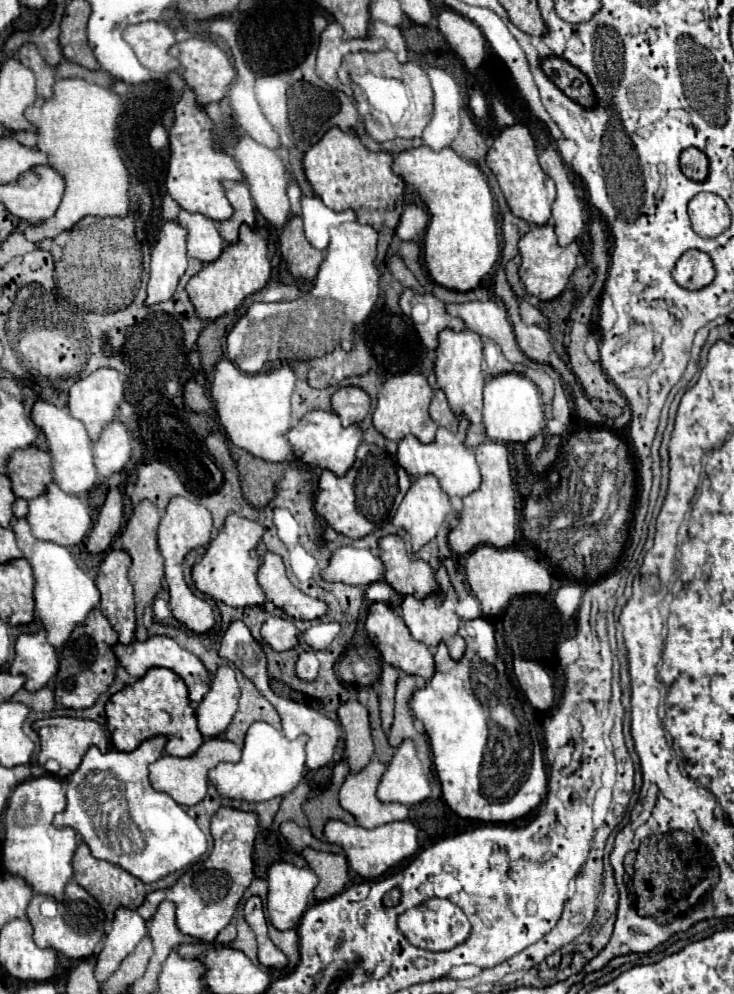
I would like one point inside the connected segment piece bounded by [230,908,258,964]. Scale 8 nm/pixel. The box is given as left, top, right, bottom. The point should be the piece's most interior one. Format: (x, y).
(245, 941)

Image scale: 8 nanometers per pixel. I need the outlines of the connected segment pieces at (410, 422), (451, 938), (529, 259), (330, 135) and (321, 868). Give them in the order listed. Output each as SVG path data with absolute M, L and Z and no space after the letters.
M406 372L406 374L398 374L398 376L388 378L386 384L382 386L382 390L378 392L378 404L376 404L376 410L372 414L376 430L384 438L394 440L394 442L400 442L402 438L412 434L422 444L432 444L436 438L438 424L428 414L430 398L432 398L432 388L422 374Z
M430 898L426 902L422 902L420 906L406 910L398 918L398 926L410 944L414 944L416 948L422 948L422 950L430 950L430 952L452 950L454 946L466 942L470 936L470 922L468 922L466 914L456 904L450 904L448 900L442 900L442 898Z
M544 224L544 226L532 226L530 232L522 236L518 246L520 246L520 256L522 256L520 278L526 286L526 292L532 296L538 296L540 300L554 300L566 288L572 272L576 270L576 258L580 254L578 244L572 242L562 248L558 244L554 226Z
M334 126L304 154L304 170L308 172L306 178L312 184L314 194L324 198L324 204L328 204L328 208L332 208L334 212L342 212L350 208L356 212L360 224L370 224L378 232L378 264L382 264L404 208L404 180L400 180L400 176L392 172L392 156L388 152L370 152L360 142L354 130L344 132Z
M304 848L302 856L320 878L320 884L314 890L316 900L330 900L332 896L338 896L346 888L348 884L346 856L330 854L330 852L316 852L312 848Z

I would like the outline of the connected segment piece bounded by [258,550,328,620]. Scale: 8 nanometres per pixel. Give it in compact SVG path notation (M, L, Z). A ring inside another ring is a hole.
M258 550L262 564L258 570L258 582L266 592L266 600L282 608L288 616L296 620L316 620L326 616L328 606L308 594L300 592L286 576L284 562L278 554L268 550Z

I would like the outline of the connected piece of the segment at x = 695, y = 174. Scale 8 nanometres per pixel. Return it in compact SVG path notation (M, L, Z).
M686 148L680 154L680 168L684 176L694 182L704 182L708 178L708 158L698 148Z

